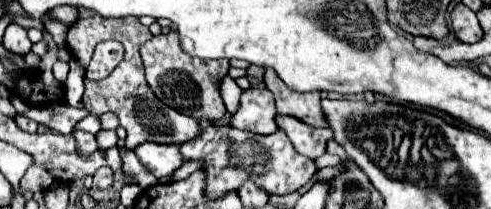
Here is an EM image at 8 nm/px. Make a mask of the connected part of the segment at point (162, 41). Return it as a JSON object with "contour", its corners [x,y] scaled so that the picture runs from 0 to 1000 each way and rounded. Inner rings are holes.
{"contour":[[[356,144],[312,172],[303,201],[295,201],[287,220],[287,278],[299,344],[299,402],[332,498],[397,574],[442,584],[458,555],[446,402],[466,344],[466,287],[405,287],[377,258],[365,220],[365,172]]]}

